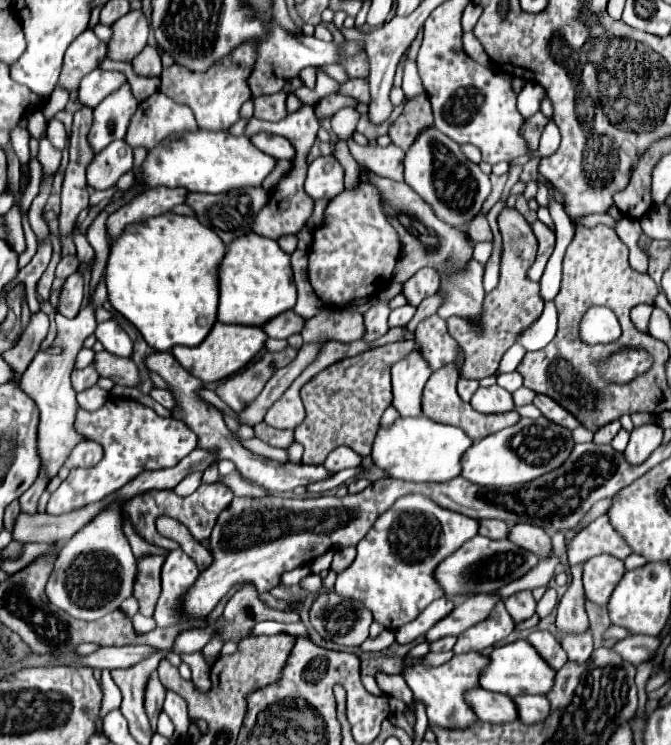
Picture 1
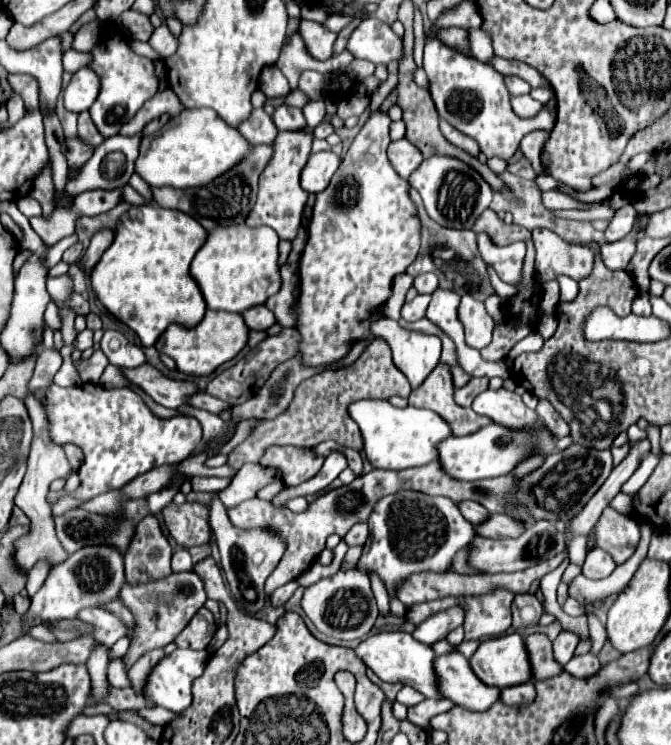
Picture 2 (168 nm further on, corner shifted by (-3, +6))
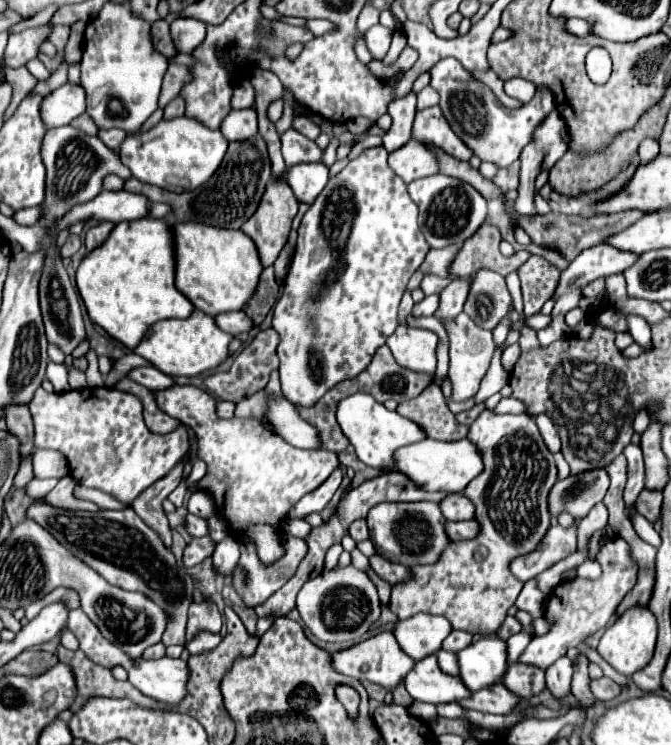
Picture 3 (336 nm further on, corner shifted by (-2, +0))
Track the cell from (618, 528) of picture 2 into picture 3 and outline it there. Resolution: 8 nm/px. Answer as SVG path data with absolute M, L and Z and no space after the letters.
M621 537L609 539L599 549L595 559L603 569L603 573L597 581L587 581L585 587L579 587L579 591L575 591L575 587L555 587L553 589L553 593L547 599L547 607L545 607L545 619L549 623L549 631L545 635L535 635L531 639L527 649L521 653L519 663L533 665L533 667L539 667L545 671L559 657L567 655L569 649L577 647L579 643L583 643L587 637L591 637L599 629L607 627L607 623L611 621L611 617L613 617L617 605L621 603L621 599L625 597L625 593L633 589L639 567L633 557L631 557L631 567L629 567L629 543Z

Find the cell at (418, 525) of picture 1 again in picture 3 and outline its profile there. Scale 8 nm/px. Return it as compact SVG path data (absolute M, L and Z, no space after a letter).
M417 501L417 503L383 503L383 505L375 505L375 509L371 509L371 513L367 515L367 523L369 523L369 533L371 539L375 543L375 549L381 557L389 557L389 561L399 561L405 567L411 565L431 565L439 559L439 553L447 547L449 539L447 535L443 535L443 513L439 509L439 503L433 501Z

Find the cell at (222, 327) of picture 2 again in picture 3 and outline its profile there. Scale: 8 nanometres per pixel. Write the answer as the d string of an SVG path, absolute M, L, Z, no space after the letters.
M199 309L191 313L187 319L163 319L151 325L141 339L141 343L133 349L133 353L147 359L161 373L171 377L195 377L209 369L219 367L227 359L227 347L233 339L229 333L223 333L215 327L215 319Z

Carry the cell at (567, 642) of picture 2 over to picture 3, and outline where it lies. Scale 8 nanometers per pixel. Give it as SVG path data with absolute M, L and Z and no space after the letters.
M561 657L559 661L555 661L555 665L551 665L545 671L547 689L551 691L551 695L555 699L565 699L569 695L571 675L573 675L573 667L571 667L571 661L567 657Z

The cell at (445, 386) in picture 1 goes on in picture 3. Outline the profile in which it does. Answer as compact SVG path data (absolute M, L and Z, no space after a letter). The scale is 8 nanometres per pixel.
M433 383L431 389L425 389L423 395L401 403L397 407L397 413L417 423L427 433L429 439L457 441L457 439L463 439L469 431L469 427L457 423L437 383Z

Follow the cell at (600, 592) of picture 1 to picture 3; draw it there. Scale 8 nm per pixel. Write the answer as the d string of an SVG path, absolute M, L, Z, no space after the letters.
M585 561L581 567L577 567L577 575L585 577L585 579L595 579L595 577L599 577L599 573L601 573L601 569L599 569L597 561Z

